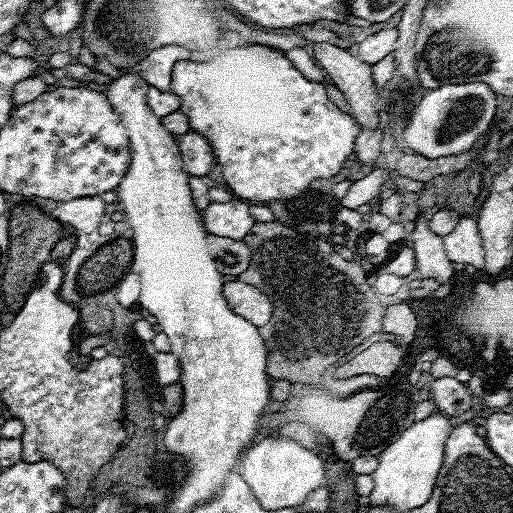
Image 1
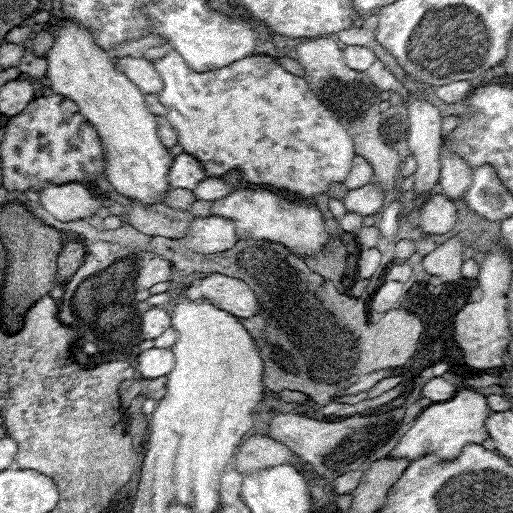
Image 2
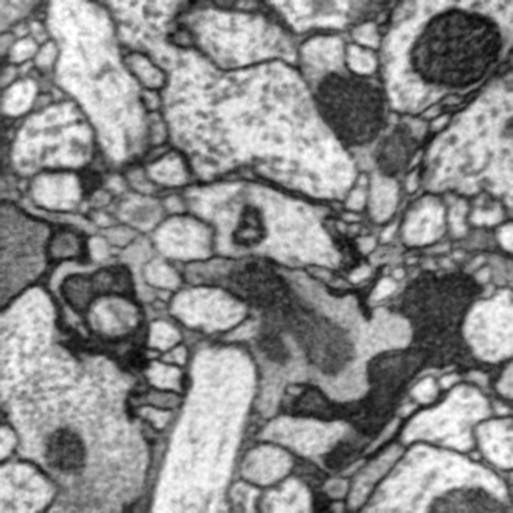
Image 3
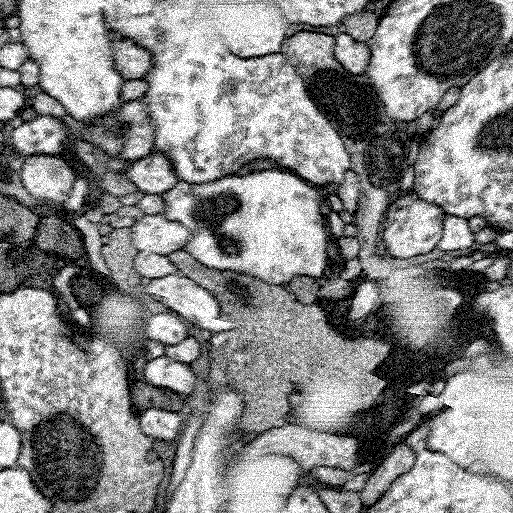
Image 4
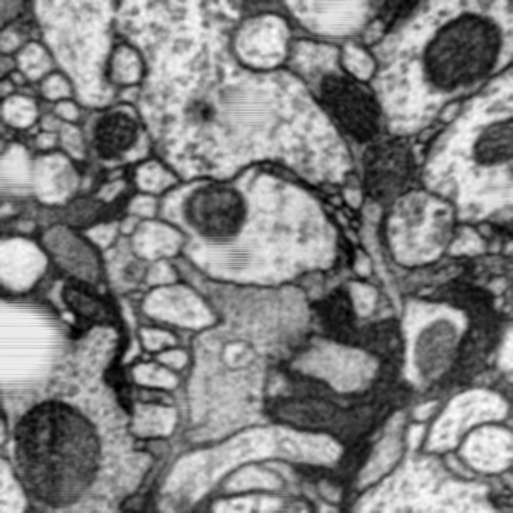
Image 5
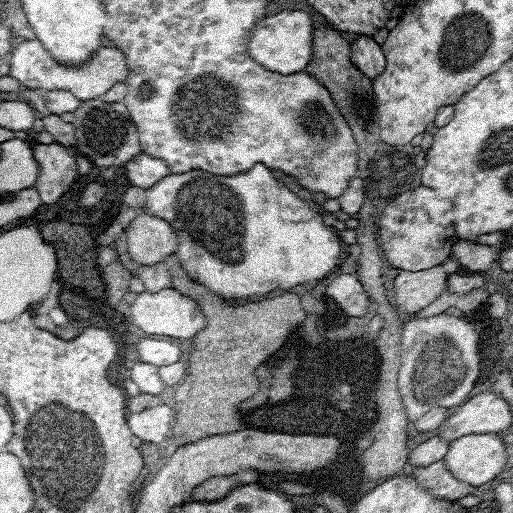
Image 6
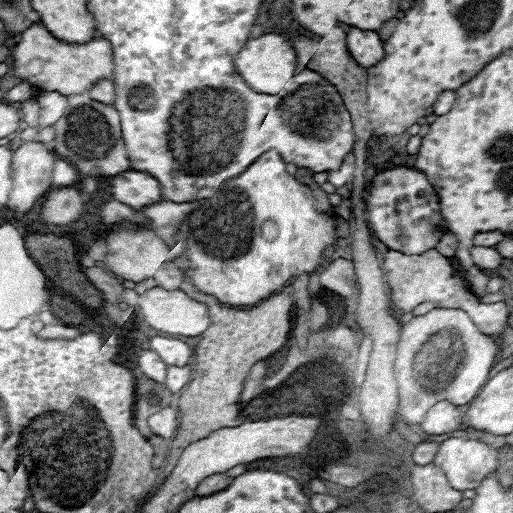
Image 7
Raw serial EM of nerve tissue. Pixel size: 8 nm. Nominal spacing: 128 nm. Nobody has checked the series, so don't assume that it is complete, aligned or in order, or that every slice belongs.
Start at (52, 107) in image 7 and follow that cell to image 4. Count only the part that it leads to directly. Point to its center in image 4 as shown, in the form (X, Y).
(30, 70)

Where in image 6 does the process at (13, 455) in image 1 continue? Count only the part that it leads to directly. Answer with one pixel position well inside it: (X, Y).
(0, 427)

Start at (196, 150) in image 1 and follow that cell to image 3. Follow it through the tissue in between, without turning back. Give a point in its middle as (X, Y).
(172, 171)

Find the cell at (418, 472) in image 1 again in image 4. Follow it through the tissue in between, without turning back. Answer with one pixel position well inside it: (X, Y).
(458, 431)

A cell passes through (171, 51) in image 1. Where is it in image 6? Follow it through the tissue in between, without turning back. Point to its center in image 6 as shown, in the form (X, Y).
(33, 67)

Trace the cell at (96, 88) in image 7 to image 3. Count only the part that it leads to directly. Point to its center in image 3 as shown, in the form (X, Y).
(151, 97)

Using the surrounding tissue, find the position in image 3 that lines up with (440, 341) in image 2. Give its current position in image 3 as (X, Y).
(441, 335)

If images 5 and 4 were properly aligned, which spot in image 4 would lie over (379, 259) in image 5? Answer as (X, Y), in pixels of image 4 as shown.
(371, 262)

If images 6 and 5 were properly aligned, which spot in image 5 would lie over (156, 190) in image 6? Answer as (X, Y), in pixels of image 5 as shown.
(158, 197)

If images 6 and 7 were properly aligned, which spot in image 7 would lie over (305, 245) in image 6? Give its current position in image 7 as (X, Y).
(306, 227)

